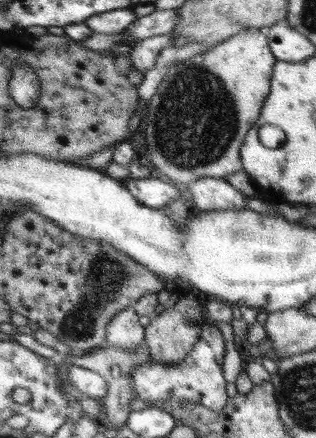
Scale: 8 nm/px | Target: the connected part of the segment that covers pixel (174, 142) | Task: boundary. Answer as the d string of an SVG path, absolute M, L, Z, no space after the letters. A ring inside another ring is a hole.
M248 29L228 37L224 41L215 44L207 52L200 52L194 57L178 61L176 64L171 65L167 72L163 75L162 81L157 87L156 93L148 101L148 115L146 118L146 132L144 139L146 139L146 159L150 161L150 169L166 175L176 184L182 188L188 183L200 179L200 177L214 177L214 179L225 180L226 176L238 173L242 170L240 161L240 147L244 143L248 130L254 125L254 122L259 118L265 97L268 97L272 72L274 71L277 59L272 55L268 40L268 29Z

